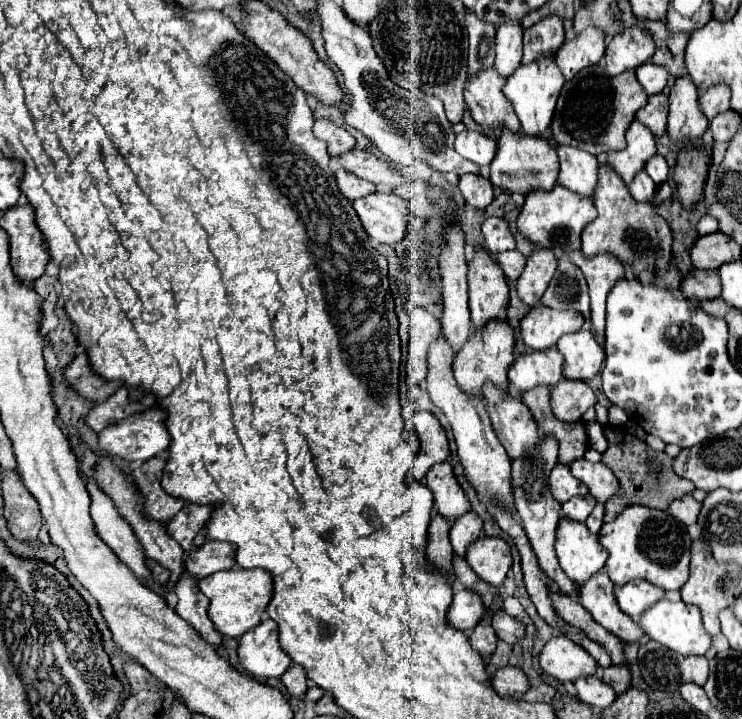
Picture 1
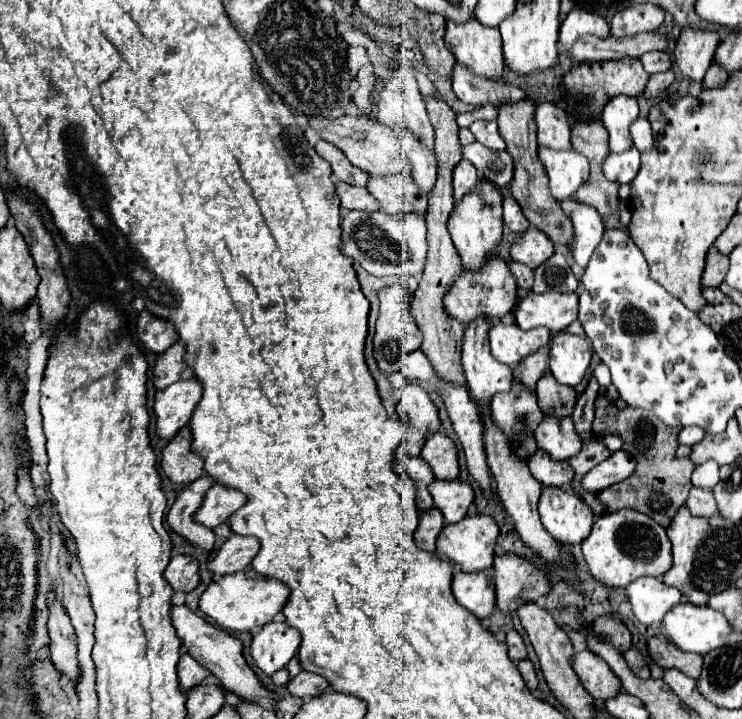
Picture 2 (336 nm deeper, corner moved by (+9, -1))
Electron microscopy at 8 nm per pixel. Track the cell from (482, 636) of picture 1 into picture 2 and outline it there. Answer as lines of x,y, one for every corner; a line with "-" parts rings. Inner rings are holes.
514,554
494,558
496,606
502,614
512,614
528,602
536,602
548,592
548,580
528,560

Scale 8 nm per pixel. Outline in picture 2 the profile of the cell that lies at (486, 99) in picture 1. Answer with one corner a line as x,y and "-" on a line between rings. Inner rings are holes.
470,20
468,24
446,24
446,46
474,76
486,80
502,80
504,56
502,38
498,30
484,28
480,22

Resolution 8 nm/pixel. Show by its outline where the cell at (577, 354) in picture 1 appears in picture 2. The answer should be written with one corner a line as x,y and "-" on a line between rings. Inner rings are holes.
558,332
550,342
550,372
560,384
576,386
590,366
590,356
592,348
582,336

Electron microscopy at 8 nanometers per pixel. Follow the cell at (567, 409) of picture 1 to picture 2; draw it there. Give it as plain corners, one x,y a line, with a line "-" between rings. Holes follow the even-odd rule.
546,374
540,378
536,396
538,396
538,406
544,412
544,416
554,416
558,420
570,416
576,404
574,388
558,384
552,374

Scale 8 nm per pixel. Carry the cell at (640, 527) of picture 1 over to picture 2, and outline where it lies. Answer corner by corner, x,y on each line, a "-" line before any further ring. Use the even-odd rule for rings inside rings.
632,508
598,516
590,536
582,542
582,552
590,574
610,588
624,588
640,576
662,578
672,566
672,544
666,530
650,516

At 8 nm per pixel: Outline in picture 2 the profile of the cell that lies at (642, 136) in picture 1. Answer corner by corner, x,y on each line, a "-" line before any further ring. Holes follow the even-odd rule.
618,96
616,100
608,102
608,108
602,114
602,124
610,134
610,152
618,154
634,146
630,136
630,126
636,118
638,118
636,98

